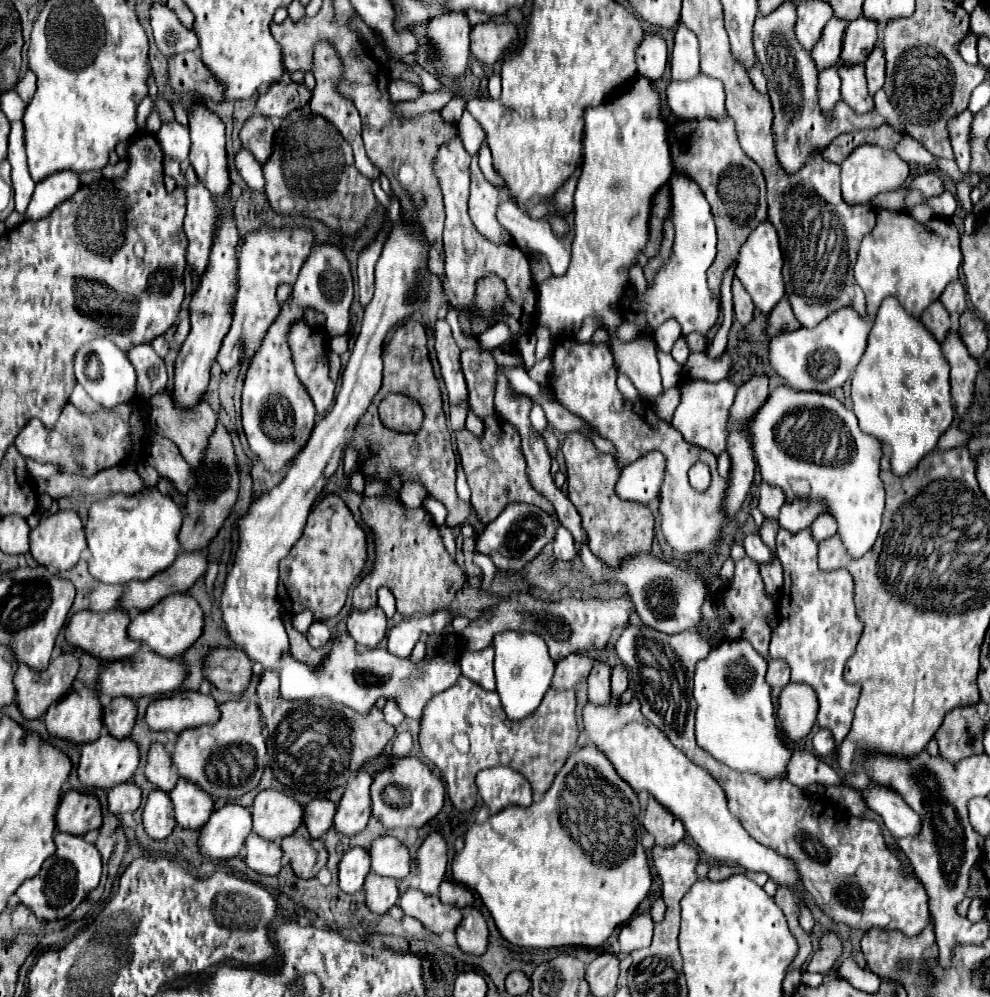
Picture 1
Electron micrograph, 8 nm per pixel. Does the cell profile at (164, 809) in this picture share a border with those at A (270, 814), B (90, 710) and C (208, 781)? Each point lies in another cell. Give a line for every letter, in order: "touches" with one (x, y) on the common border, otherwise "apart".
A: apart
B: apart
C: apart

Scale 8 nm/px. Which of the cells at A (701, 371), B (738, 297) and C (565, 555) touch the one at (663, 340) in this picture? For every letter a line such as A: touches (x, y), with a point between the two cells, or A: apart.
A: apart
B: apart
C: apart

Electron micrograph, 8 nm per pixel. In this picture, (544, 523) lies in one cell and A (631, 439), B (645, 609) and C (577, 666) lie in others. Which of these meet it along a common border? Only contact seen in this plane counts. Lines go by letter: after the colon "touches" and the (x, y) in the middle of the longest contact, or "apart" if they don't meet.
A: apart
B: apart
C: apart

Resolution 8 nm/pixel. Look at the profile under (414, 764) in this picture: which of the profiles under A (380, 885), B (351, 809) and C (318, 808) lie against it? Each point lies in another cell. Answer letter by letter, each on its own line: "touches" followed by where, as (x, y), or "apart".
A: apart
B: touches (370, 795)
C: apart

